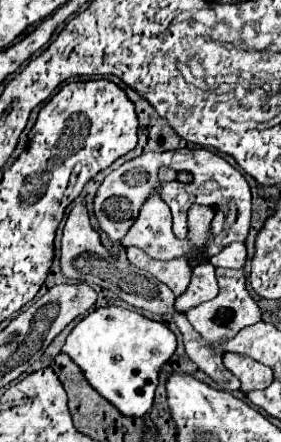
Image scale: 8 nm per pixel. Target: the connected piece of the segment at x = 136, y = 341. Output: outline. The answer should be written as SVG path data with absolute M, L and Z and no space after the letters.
M107 306L77 322L61 352L81 368L85 380L101 398L117 406L123 416L141 418L151 410L159 368L173 356L175 346L175 334L165 324L127 308Z

